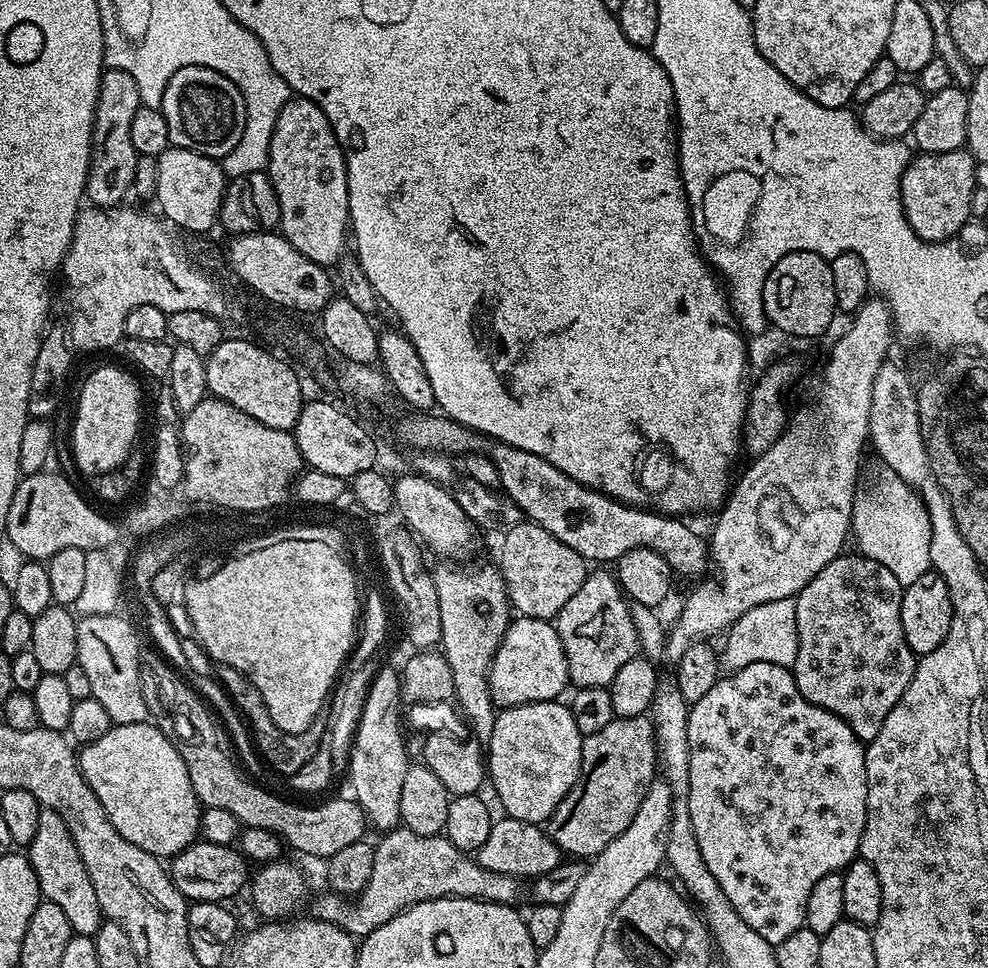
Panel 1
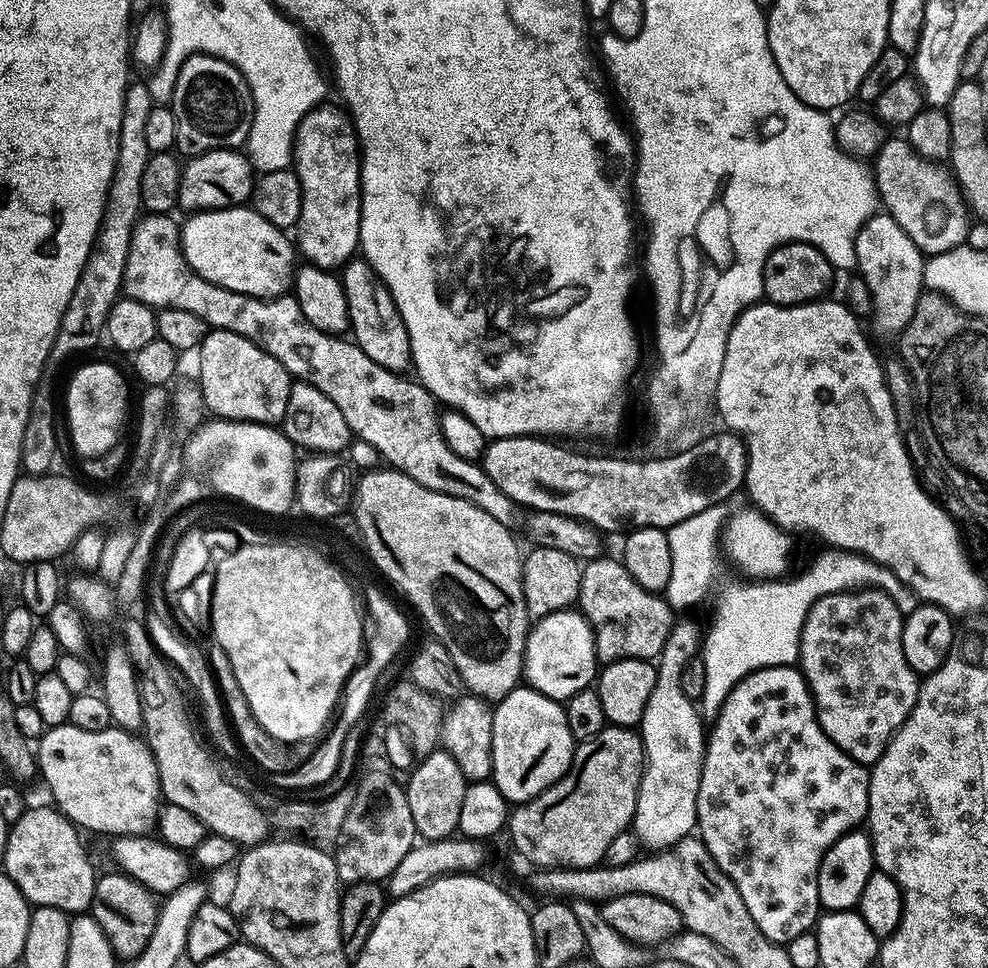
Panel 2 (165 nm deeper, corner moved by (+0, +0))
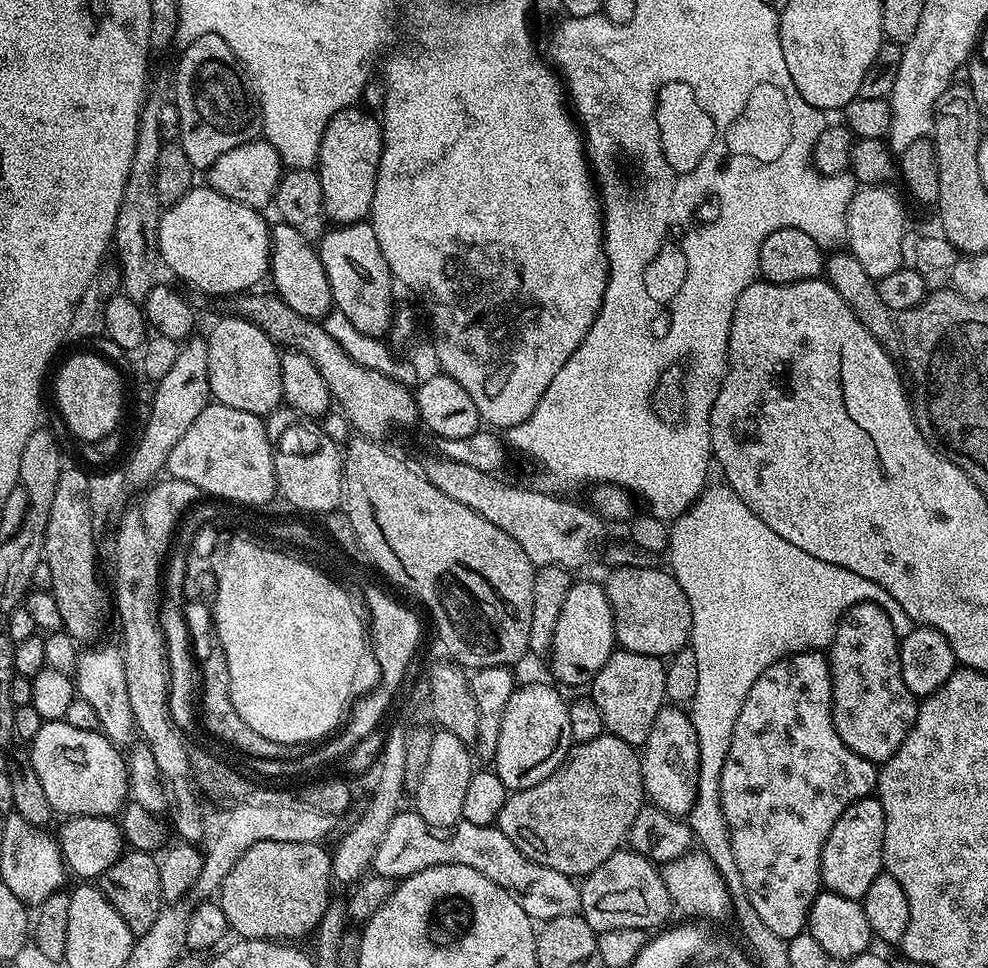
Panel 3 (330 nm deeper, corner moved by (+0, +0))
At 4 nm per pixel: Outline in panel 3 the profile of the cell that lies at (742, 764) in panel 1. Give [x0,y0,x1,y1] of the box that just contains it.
[722,651,878,942]

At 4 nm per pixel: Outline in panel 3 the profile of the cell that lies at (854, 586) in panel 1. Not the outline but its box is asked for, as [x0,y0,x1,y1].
[826,603,918,764]

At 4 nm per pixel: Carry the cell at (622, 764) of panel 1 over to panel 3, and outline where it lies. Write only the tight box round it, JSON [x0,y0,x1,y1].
[495,735,646,878]

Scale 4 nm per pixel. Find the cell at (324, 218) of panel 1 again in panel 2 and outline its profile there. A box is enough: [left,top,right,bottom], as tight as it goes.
[292,102,360,270]

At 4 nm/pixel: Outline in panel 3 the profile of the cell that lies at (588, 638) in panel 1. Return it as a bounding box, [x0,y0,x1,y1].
[604,567,692,658]

